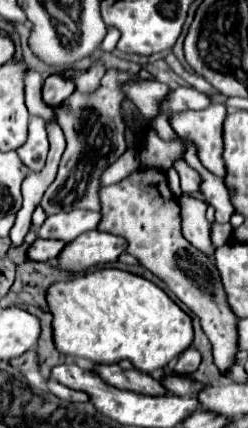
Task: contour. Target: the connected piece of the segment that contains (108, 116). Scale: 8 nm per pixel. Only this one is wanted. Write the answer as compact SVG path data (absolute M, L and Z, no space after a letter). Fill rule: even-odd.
M107 70L97 92L87 94L87 96L81 92L73 92L57 108L57 122L65 132L67 148L63 152L57 178L45 190L43 200L41 200L41 206L43 206L47 216L63 212L63 210L77 210L77 208L99 210L99 198L97 198L97 192L101 188L99 186L99 174L105 170L105 166L115 162L127 148L125 138L123 138L125 124L121 118L121 100L125 96L119 90L119 82L125 82L129 78L133 78L133 76L125 74L125 72L117 72L117 70ZM111 84L117 88L119 96L113 94L113 98L109 100Z

